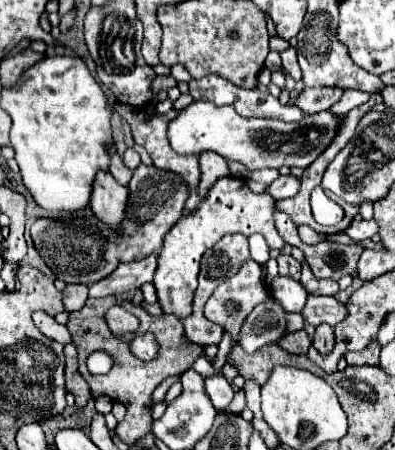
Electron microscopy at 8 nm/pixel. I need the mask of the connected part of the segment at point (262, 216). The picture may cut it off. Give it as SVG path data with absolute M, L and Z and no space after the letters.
M236 177L218 179L208 197L198 205L198 209L182 215L180 223L176 223L176 227L172 227L172 231L168 231L168 235L164 237L164 247L158 255L158 269L152 281L164 313L172 313L178 319L192 315L192 299L198 287L200 257L206 249L210 249L228 233L242 233L246 237L252 233L262 233L272 249L282 249L286 245L274 225L274 199L268 193L256 195L242 179Z

